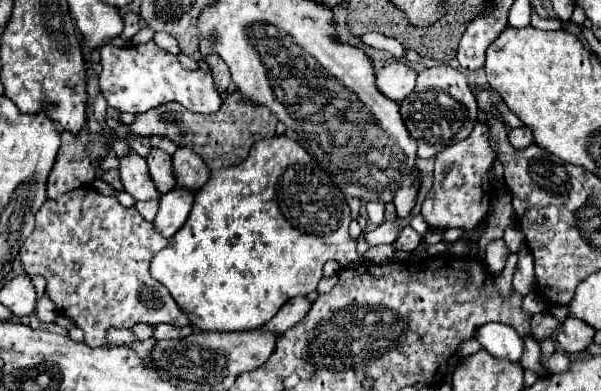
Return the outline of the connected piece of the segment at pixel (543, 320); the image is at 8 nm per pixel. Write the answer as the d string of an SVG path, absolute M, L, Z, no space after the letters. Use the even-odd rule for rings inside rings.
M540 312L540 314L532 316L532 336L536 340L554 336L556 328L558 328L558 320L550 312Z

